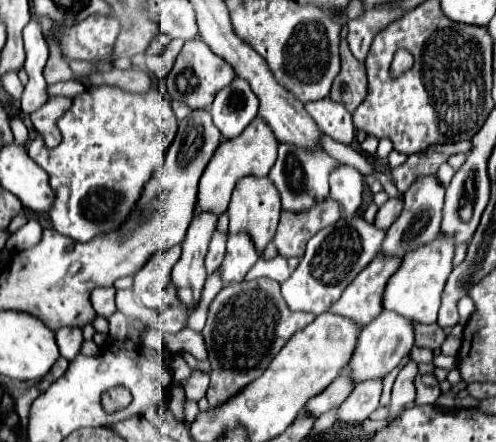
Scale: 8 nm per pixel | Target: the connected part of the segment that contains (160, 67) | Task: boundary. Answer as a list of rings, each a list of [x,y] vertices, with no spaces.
[[[175,38],[175,40],[171,40],[171,44],[167,46],[167,50],[165,50],[161,56],[149,56],[149,58],[147,58],[147,66],[151,68],[151,72],[153,72],[155,76],[159,76],[161,80],[165,80],[167,74],[171,72],[171,68],[173,68],[173,62],[175,62],[177,54],[181,52],[183,44],[185,44],[183,40]]]

